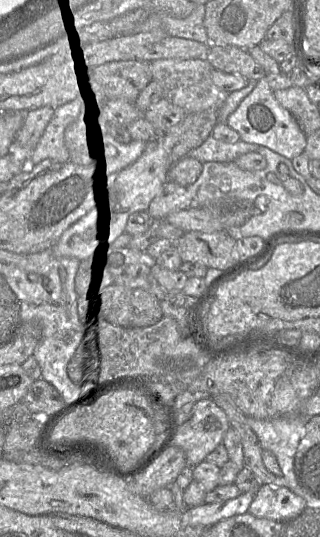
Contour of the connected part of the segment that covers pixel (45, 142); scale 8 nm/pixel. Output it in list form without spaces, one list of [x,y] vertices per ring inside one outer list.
[[[71,101],[54,108],[52,119],[47,124],[31,155],[33,164],[42,160],[69,161],[64,143],[64,130],[70,120]]]

